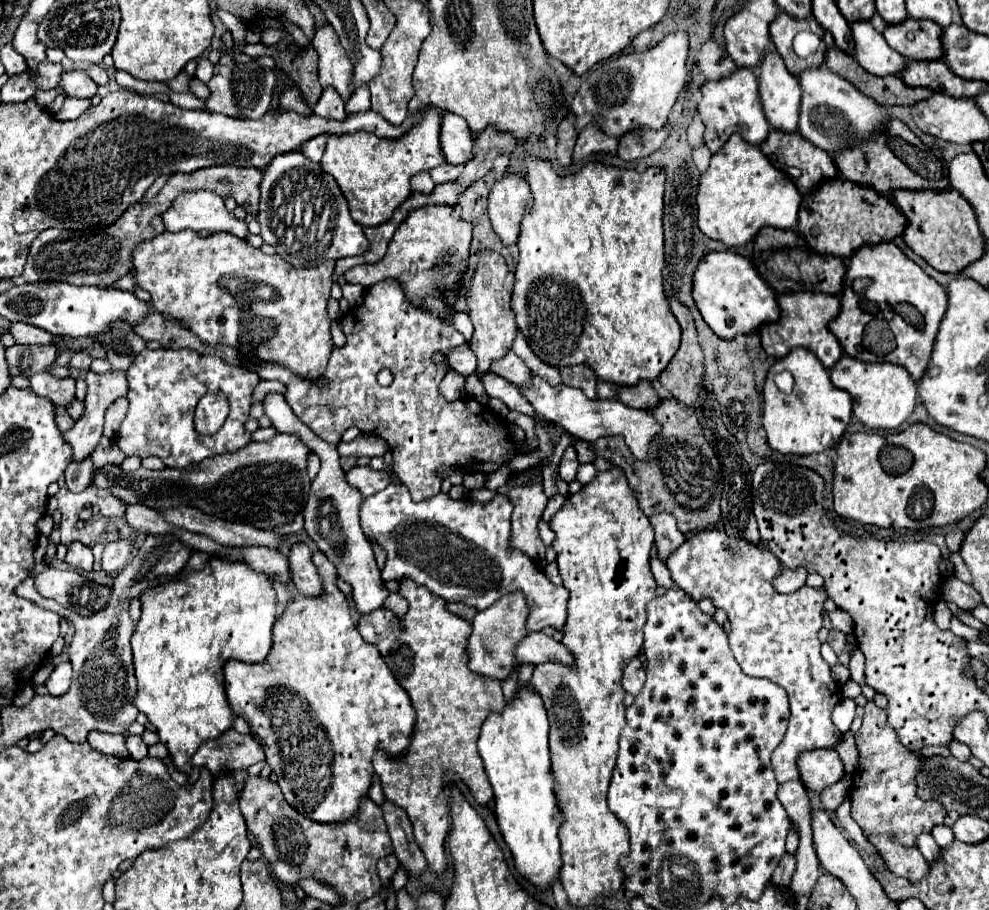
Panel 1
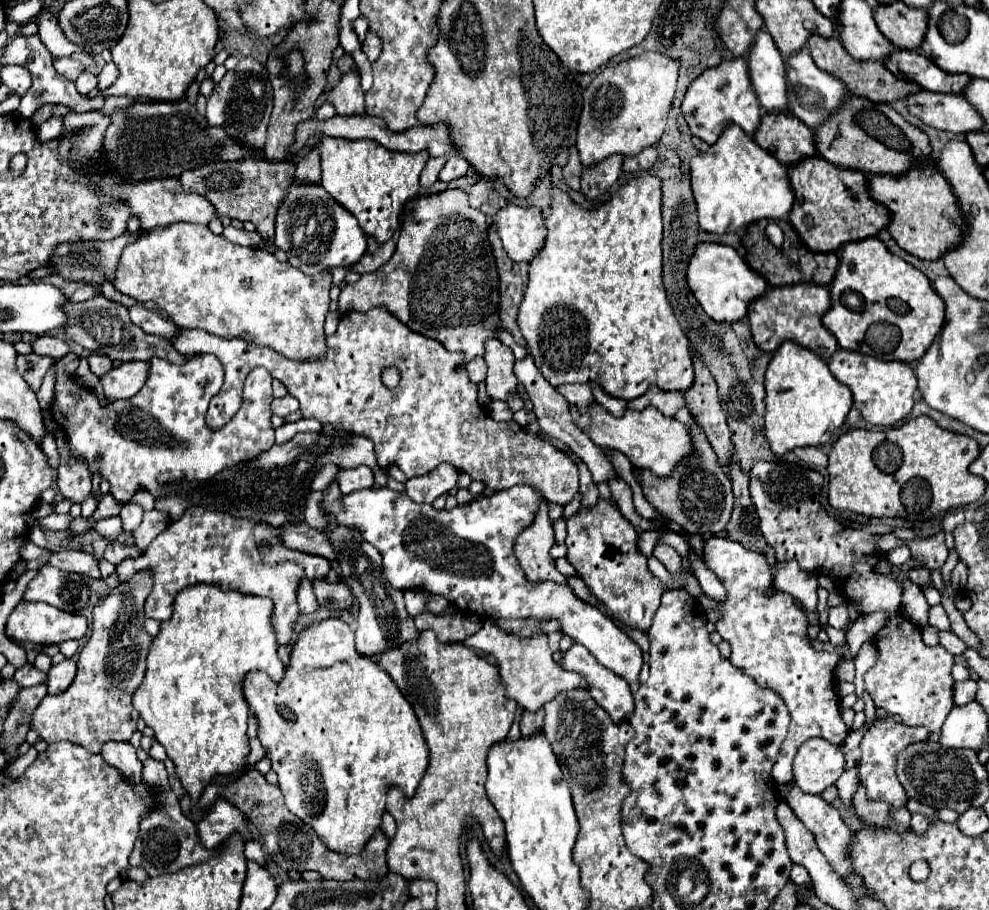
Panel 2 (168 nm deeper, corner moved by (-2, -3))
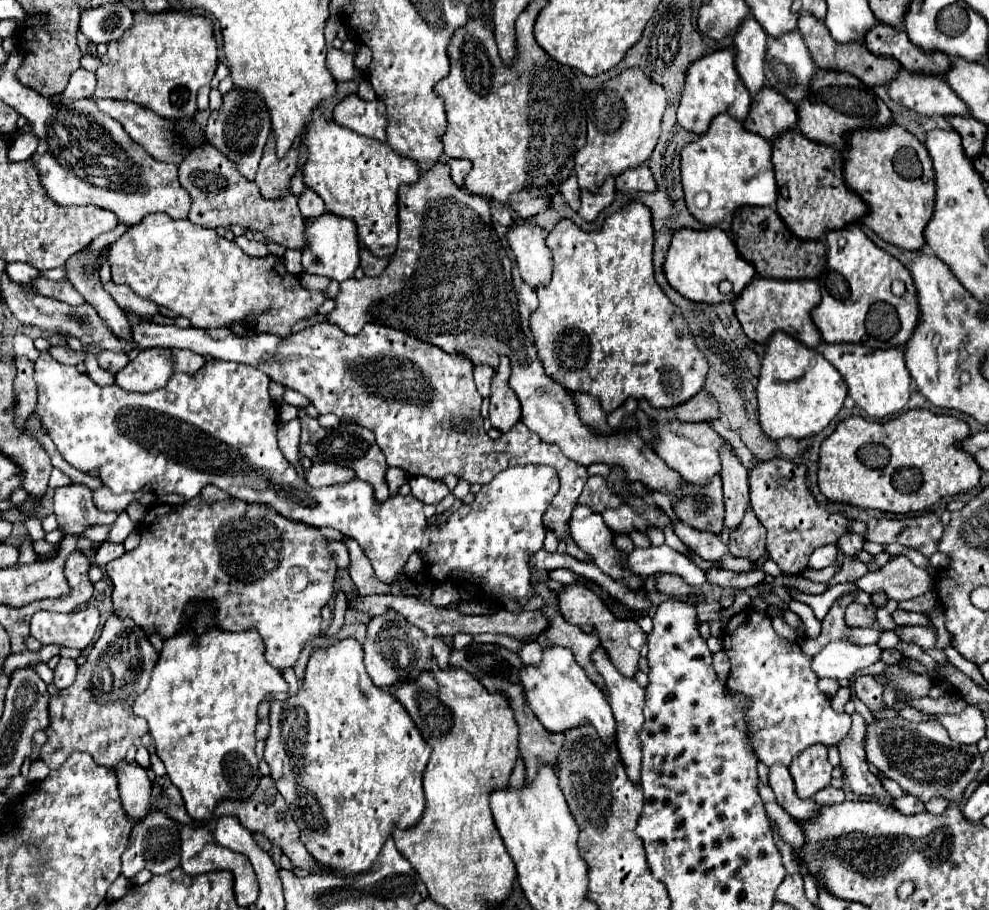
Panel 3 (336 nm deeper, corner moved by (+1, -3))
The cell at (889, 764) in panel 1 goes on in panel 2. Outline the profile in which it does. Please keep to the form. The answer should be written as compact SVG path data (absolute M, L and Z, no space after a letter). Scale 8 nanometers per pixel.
M877 719L867 733L861 739L861 759L859 759L859 775L861 775L861 783L865 787L867 799L869 801L883 801L893 809L901 809L907 805L907 793L901 787L895 767L897 767L897 755L911 743L915 741L923 741L927 739L927 731L921 727L905 727L899 721L893 719Z

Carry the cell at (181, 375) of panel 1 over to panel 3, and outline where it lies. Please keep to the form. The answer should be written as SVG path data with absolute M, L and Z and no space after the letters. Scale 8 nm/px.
M40 353L34 363L34 381L38 389L34 415L40 417L42 427L54 441L60 455L70 465L86 473L98 467L102 483L114 493L138 491L144 485L152 485L152 491L156 495L178 493L186 499L192 499L206 485L214 485L236 499L270 505L292 521L308 523L312 527L334 527L346 537L352 537L370 557L376 577L384 583L390 583L390 579L394 579L394 571L402 571L408 557L412 553L418 553L434 583L456 579L456 571L470 571L484 577L480 591L498 603L502 601L502 597L518 603L529 594L528 559L544 545L546 531L542 527L542 515L560 487L558 471L554 467L508 467L506 471L498 473L498 477L492 479L490 485L484 485L470 505L462 505L444 527L436 529L436 525L426 525L422 503L414 495L388 497L386 503L376 505L374 489L370 487L370 483L364 483L360 479L350 479L350 483L346 481L322 489L310 487L278 449L278 405L268 395L270 377L256 367L230 361L208 361L206 367L198 371L198 375L174 373L168 387L162 387L158 391L128 393L118 385L98 387L76 367L54 361L50 353Z

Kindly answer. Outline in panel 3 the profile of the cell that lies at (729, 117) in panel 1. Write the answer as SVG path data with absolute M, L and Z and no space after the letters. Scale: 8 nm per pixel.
M720 49L720 51L700 57L698 61L694 61L688 67L686 83L684 83L680 107L678 107L678 123L696 135L702 135L708 131L710 121L722 111L732 115L738 121L744 121L750 111L750 99L752 99L752 95L744 87L742 79L738 77L738 71L734 67L734 51Z

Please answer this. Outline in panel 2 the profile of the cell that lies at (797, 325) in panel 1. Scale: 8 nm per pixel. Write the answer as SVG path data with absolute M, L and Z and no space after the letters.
M803 283L803 285L789 285L789 287L771 287L761 299L753 301L749 307L749 323L755 343L763 351L777 351L777 347L785 341L795 341L813 353L817 353L823 361L829 361L831 355L839 349L837 339L825 329L821 323L823 315L831 309L831 295L825 287Z

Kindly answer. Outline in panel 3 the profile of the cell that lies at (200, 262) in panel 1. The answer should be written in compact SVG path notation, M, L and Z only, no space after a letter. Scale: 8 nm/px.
M148 215L142 223L130 227L118 241L114 241L114 243L110 245L110 257L108 257L108 261L110 261L110 267L112 267L112 281L114 281L114 283L126 283L126 285L128 285L134 293L138 293L140 297L150 299L150 301L154 301L156 305L162 305L162 307L166 307L166 309L170 309L170 311L174 311L174 313L178 313L178 315L190 319L192 325L194 325L194 327L200 327L200 329L232 327L234 323L250 323L258 333L276 333L276 335L286 337L286 335L292 333L290 329L292 329L292 325L294 325L296 321L308 319L308 317L316 317L316 307L322 305L324 299L326 299L322 291L308 291L308 289L304 289L304 287L300 285L300 281L298 281L296 275L288 275L288 271L286 271L282 259L278 259L278 257L274 257L274 255L270 255L270 257L250 257L250 255L246 255L234 241L228 241L228 239L220 237L214 229L204 229L204 227L200 227L200 225L196 225L196 223L188 221L188 219L180 219L180 221L178 221L178 219L170 219L168 215Z

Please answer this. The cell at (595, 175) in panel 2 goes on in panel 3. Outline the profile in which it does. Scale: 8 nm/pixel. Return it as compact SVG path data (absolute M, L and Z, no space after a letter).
M606 179L606 183L602 185L602 191L598 191L598 195L590 195L590 193L582 191L582 207L578 213L582 219L592 223L592 221L596 221L596 217L600 215L602 209L612 205L612 201L614 201L614 179Z

